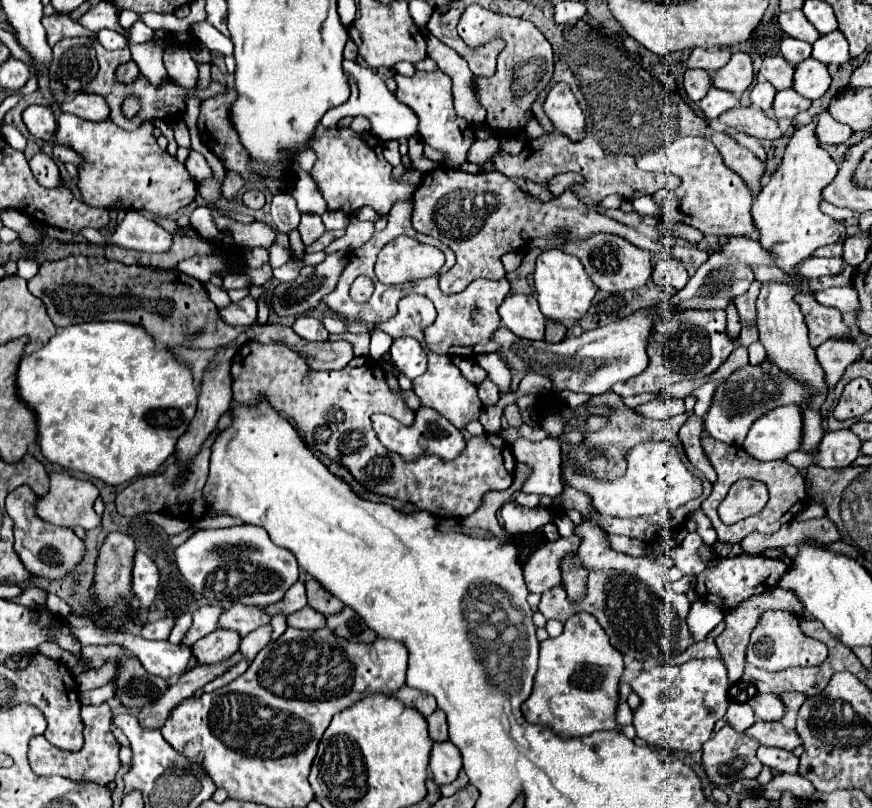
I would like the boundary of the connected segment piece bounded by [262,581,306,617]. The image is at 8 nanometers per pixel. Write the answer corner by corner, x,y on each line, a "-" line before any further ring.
296,581
288,591
286,595
278,601
278,603
272,603
272,605
266,605
262,611
268,613
270,617
274,615
292,615
294,611
302,609
306,605
306,591
304,591
304,583

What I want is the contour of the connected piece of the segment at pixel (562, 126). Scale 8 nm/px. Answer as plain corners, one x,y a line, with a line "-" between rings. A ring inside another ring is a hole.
556,83
550,87
542,101
542,109
554,125
554,131
566,135
570,141
584,139
584,111
580,109
574,93
566,83
-
572,123
572,127
568,127

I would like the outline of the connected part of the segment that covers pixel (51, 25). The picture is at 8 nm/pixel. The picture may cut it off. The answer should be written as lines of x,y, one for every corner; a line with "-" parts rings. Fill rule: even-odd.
68,15
44,17
44,29
46,29
46,33
48,33
48,43
50,43
50,45
56,45
60,39
64,39
64,37
74,37
74,35
94,37
92,31
84,29
82,25
78,25
76,21
72,21

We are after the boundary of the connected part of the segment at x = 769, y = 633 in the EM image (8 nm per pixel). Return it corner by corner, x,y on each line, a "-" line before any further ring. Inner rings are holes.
766,611
758,625
752,631
746,661
758,669
766,671
782,671
788,667
816,667
824,663
828,657
828,647
808,635
804,635
798,627
798,615
788,611

